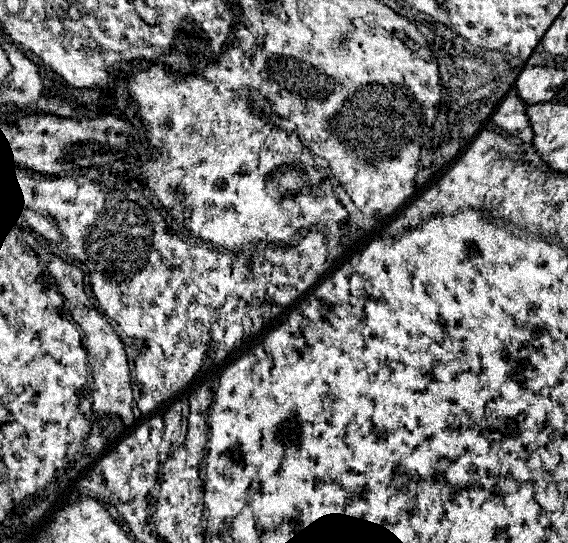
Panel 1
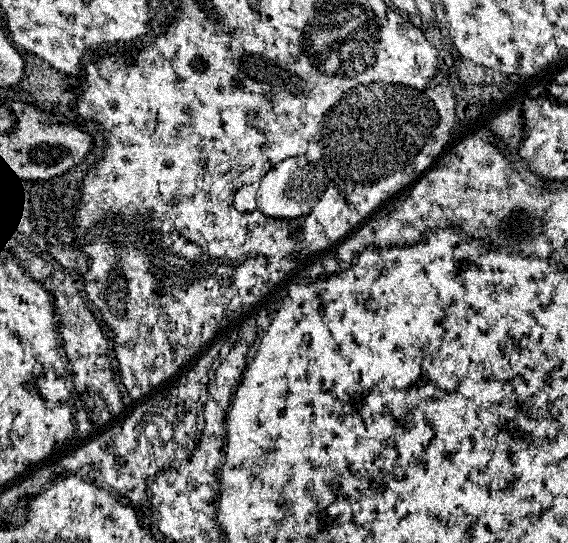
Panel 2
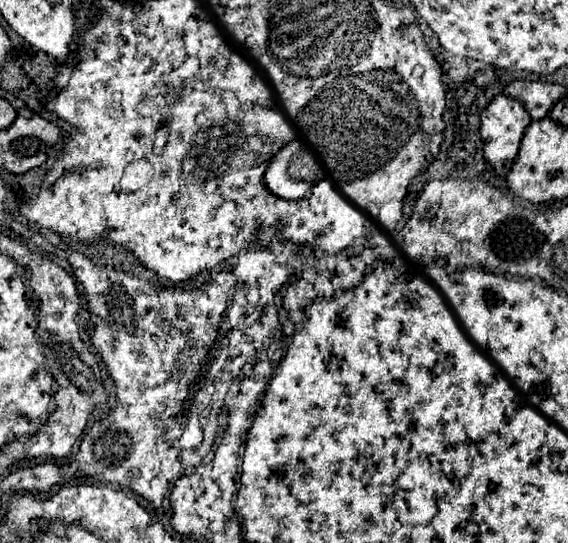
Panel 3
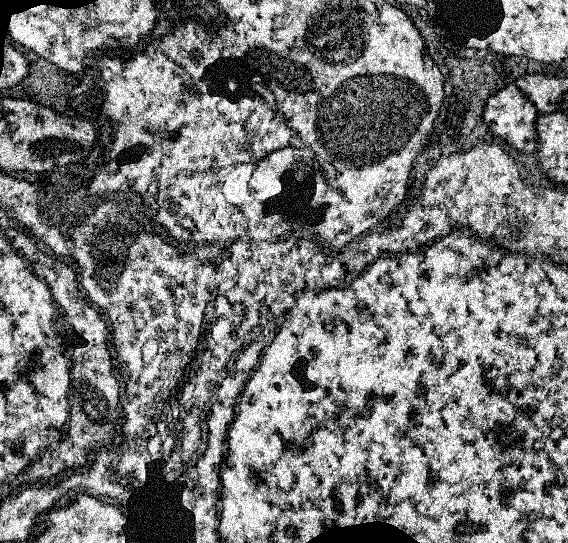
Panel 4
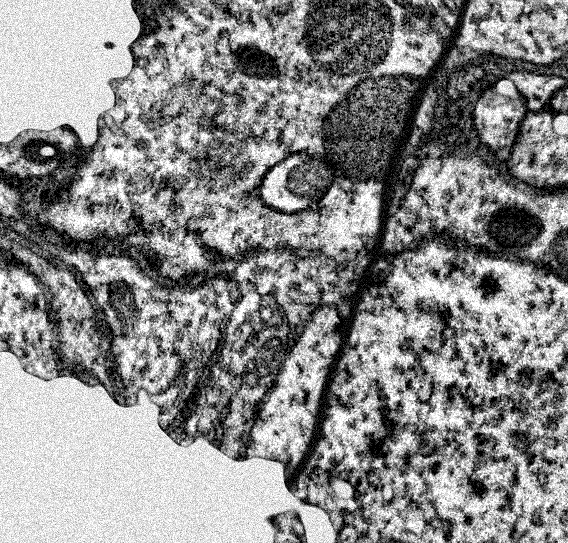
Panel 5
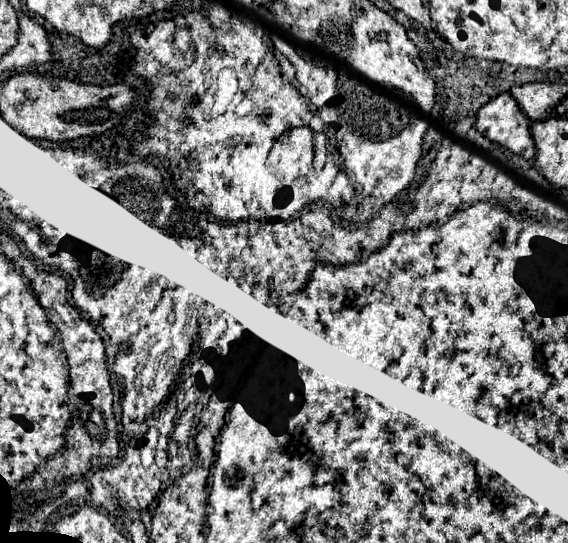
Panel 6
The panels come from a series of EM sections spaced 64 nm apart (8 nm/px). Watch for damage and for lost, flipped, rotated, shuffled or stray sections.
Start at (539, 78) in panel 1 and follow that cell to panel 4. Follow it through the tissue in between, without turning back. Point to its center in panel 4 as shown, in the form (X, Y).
(546, 91)

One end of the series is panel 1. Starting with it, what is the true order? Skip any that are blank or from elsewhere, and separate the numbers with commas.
1, 6, 4, 2, 5, 3

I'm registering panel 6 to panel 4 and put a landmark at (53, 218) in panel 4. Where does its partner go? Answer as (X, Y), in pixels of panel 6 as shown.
(44, 232)

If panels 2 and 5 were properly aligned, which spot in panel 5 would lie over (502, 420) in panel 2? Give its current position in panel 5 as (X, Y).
(497, 422)

